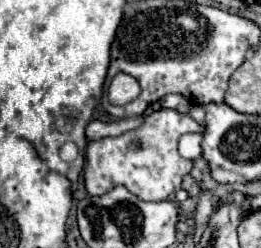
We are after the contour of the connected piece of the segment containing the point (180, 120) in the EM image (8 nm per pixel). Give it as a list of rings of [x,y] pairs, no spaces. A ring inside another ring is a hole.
[[[161,108],[145,116],[143,124],[135,130],[123,132],[121,136],[109,136],[101,140],[89,140],[87,162],[85,162],[85,190],[89,196],[101,196],[113,186],[125,186],[141,200],[167,200],[175,190],[181,188],[183,178],[195,166],[193,160],[181,158],[177,142],[181,134],[197,132],[199,124],[183,112]]]

